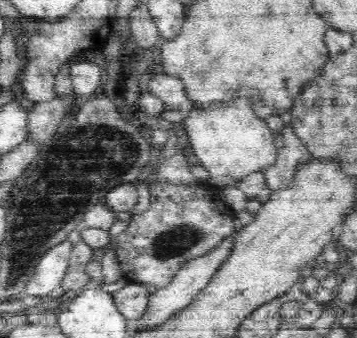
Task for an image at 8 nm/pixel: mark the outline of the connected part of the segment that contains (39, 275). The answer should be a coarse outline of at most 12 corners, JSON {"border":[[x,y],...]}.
{"border":[[67,239],[50,248],[35,266],[25,294],[58,293],[73,245]]}

